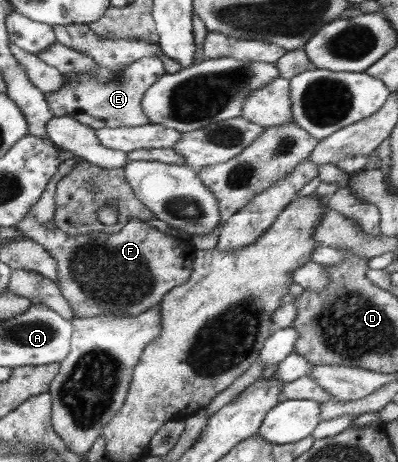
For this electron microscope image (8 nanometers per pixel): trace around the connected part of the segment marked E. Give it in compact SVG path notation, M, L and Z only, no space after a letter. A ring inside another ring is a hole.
M145 56L113 71L111 68L97 66L89 72L63 74L61 87L44 95L44 99L53 116L71 117L93 129L147 125L151 123L151 119L143 113L141 99L145 91L148 91L163 74L165 67L157 56Z

